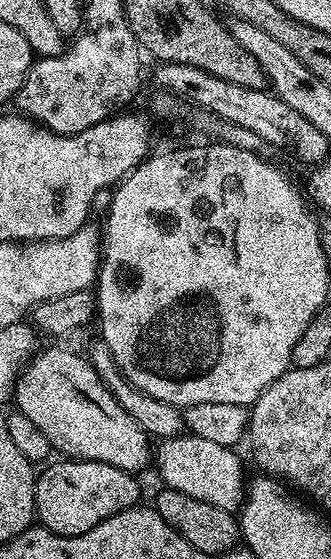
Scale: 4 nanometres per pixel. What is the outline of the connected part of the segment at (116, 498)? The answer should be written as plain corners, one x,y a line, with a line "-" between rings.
60,458
57,464
49,463
43,473
36,477
36,516
43,527
48,528
59,536
77,536
86,534
86,530
94,530
98,522
106,522
114,514
118,514
127,508
137,507
140,500
140,484
133,473
126,470
118,470
118,466
110,466
106,462
94,462
93,460
74,460

